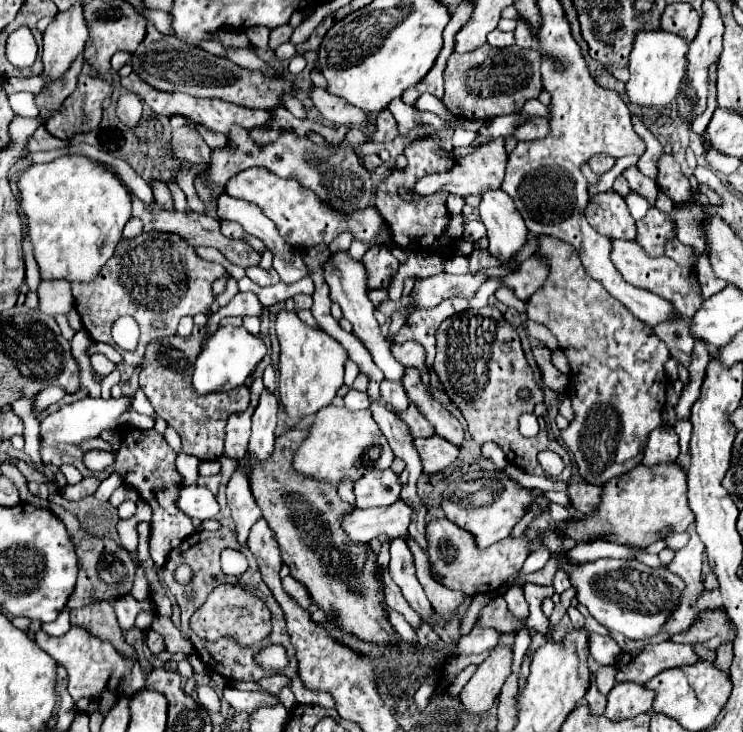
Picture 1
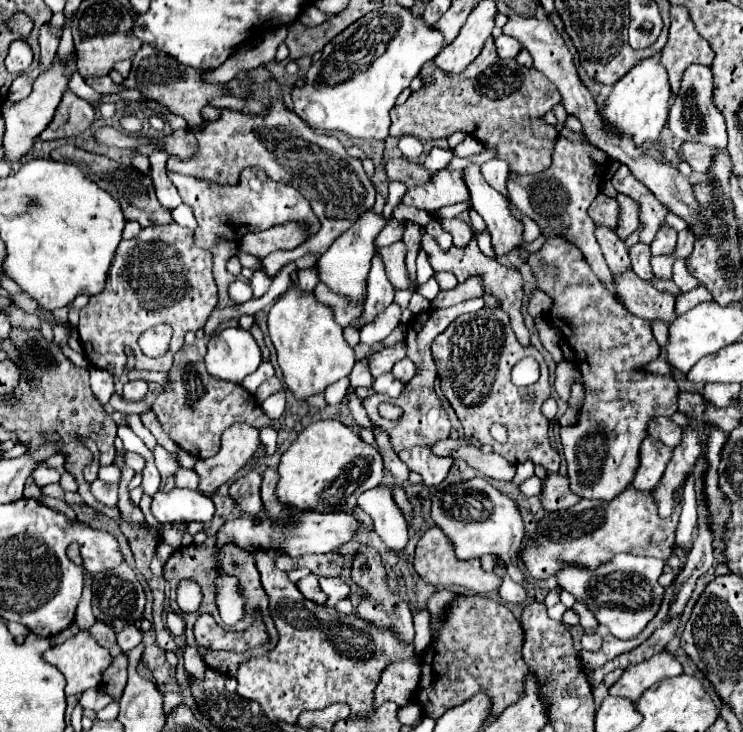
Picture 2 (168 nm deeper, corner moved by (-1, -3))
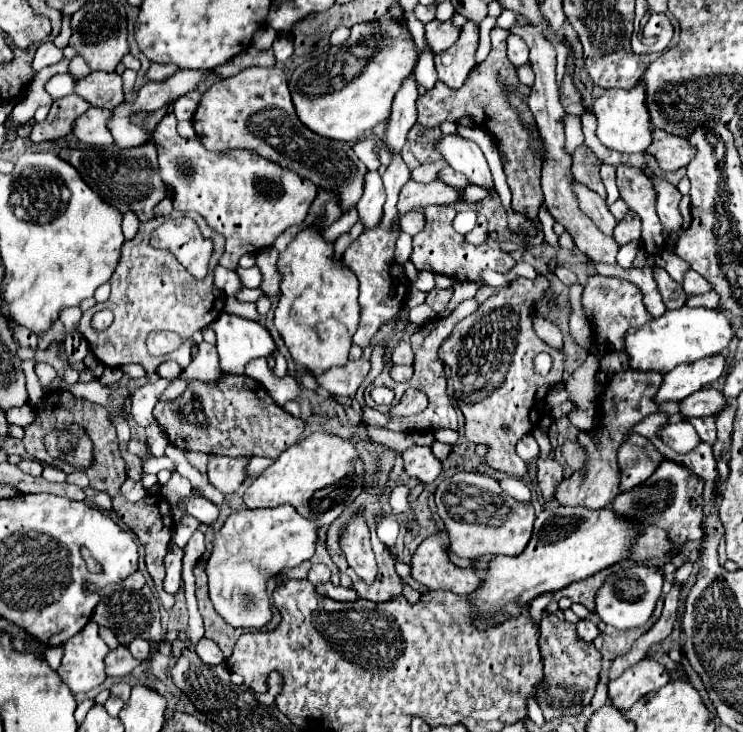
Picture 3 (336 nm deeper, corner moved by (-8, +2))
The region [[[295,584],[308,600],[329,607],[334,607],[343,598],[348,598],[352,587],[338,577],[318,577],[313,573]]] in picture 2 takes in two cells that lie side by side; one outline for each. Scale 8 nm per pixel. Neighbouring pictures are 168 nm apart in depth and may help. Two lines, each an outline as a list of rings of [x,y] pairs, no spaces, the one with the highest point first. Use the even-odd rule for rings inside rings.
[[[313,573],[295,584],[297,588],[300,589],[300,593],[303,596],[308,597],[308,600],[312,600],[312,602],[321,605],[327,603],[328,595],[326,595],[321,589],[319,577],[315,576]]]
[[[319,577],[319,583],[323,592],[328,595],[325,606],[334,607],[340,600],[350,596],[352,586],[338,577]]]

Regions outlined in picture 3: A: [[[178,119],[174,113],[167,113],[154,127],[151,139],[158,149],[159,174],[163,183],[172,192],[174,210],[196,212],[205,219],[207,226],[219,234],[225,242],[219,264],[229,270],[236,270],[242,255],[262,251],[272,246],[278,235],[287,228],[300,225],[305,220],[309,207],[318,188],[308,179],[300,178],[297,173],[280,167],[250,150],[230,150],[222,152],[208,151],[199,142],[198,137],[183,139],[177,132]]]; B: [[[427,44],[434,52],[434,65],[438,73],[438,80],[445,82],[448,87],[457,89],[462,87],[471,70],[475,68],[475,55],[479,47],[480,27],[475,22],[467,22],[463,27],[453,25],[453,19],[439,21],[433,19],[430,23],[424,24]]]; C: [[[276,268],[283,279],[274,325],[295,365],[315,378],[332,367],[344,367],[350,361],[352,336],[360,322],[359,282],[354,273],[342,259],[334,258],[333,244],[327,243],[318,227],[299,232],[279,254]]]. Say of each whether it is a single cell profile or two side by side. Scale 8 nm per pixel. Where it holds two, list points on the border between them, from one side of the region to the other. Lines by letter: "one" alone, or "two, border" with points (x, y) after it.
A: one
B: two, border (460, 27), (458, 38), (452, 45), (435, 53)
C: one

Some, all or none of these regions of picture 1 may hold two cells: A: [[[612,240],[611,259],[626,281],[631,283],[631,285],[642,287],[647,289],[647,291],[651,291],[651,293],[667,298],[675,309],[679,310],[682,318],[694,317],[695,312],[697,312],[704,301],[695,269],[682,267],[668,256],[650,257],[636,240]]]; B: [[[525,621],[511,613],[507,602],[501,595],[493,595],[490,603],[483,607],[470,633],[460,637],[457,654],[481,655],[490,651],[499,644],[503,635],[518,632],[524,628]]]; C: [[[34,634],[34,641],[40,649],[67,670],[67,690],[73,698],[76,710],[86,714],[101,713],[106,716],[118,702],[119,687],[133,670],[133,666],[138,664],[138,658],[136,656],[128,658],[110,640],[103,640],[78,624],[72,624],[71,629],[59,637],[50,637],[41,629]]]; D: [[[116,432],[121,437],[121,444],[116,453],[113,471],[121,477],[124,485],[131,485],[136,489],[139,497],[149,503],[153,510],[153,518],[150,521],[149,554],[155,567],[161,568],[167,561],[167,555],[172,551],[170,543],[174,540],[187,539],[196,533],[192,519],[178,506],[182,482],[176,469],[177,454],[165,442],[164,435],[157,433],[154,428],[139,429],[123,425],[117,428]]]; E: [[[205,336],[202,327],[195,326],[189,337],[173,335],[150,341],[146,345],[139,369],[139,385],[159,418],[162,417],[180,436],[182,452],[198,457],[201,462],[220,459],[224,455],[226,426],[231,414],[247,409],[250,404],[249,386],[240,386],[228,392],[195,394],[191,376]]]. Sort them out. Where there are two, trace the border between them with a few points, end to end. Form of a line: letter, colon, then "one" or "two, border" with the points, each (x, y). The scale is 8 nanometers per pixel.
A: one
B: two, border (477, 622), (485, 626), (494, 626), (506, 633)
C: one
D: one
E: one

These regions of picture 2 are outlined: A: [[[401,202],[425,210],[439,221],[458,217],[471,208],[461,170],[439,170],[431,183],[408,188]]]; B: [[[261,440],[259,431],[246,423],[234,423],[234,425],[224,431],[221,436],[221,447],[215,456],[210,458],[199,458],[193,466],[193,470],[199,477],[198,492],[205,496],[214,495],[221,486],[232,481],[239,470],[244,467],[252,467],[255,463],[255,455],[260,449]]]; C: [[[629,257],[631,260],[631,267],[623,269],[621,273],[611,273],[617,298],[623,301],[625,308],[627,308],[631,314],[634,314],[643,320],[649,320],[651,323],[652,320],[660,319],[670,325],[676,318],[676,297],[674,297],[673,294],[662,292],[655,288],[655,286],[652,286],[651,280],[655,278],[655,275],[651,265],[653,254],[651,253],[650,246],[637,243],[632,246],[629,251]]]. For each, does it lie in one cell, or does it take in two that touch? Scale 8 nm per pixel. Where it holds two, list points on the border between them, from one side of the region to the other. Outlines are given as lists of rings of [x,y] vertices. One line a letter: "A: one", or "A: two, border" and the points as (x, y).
A: two, border (468, 202), (461, 201), (443, 205), (428, 212)
B: one
C: two, border (631, 266), (631, 269), (639, 277), (650, 282)

